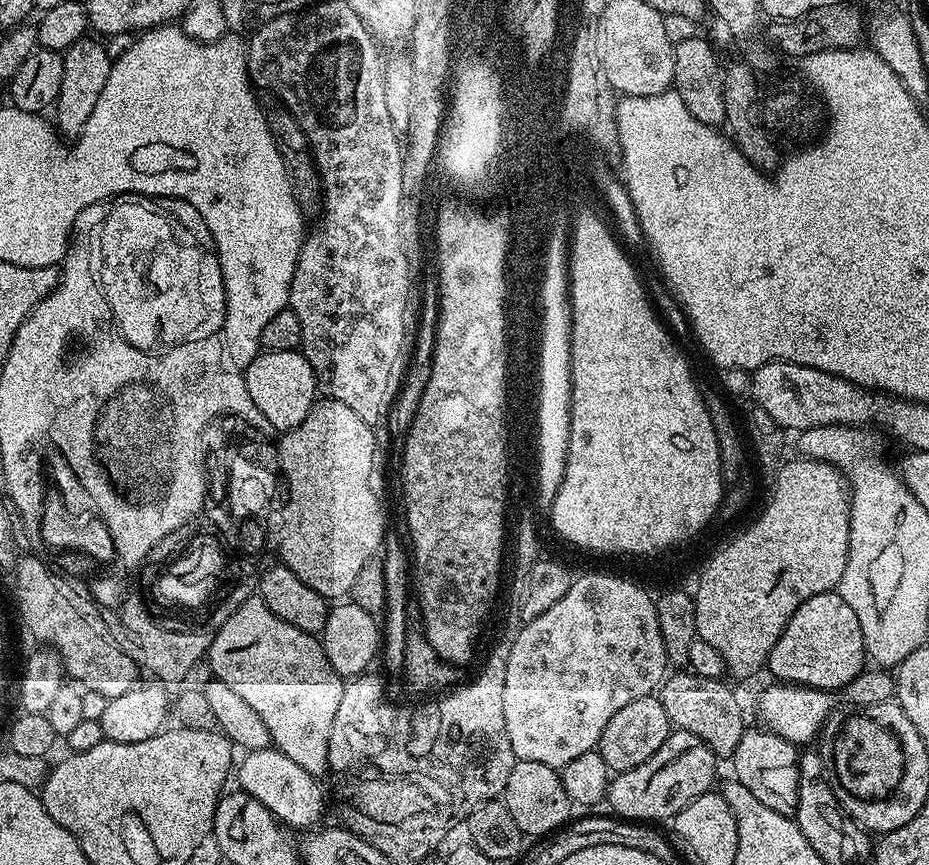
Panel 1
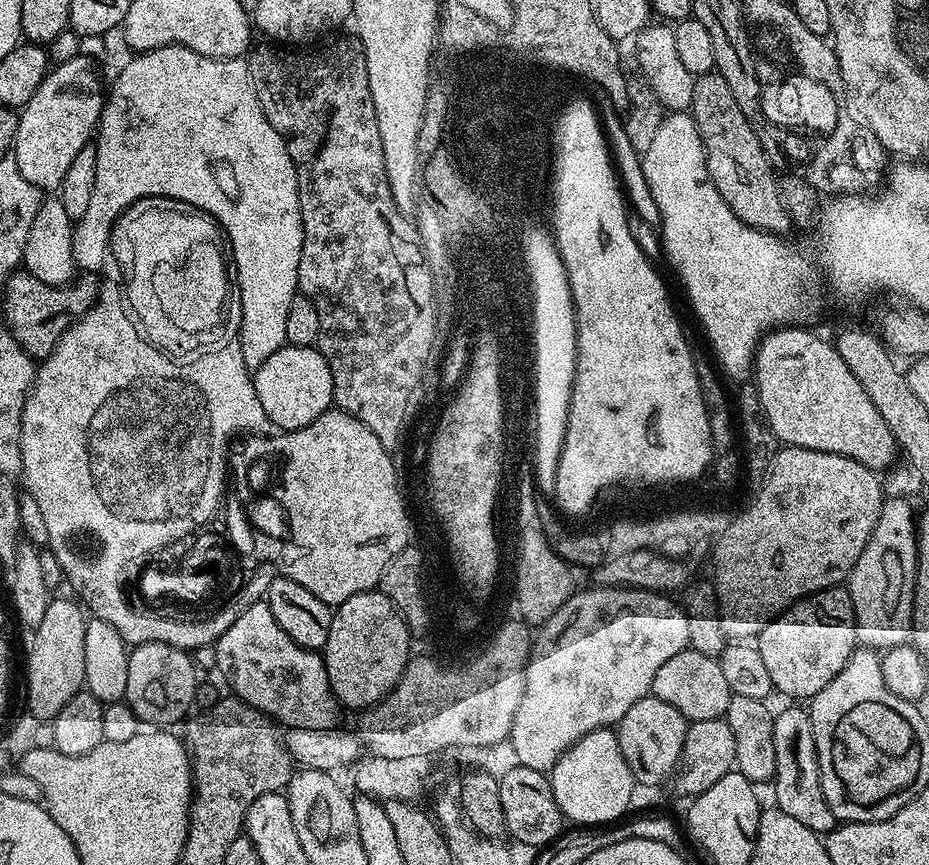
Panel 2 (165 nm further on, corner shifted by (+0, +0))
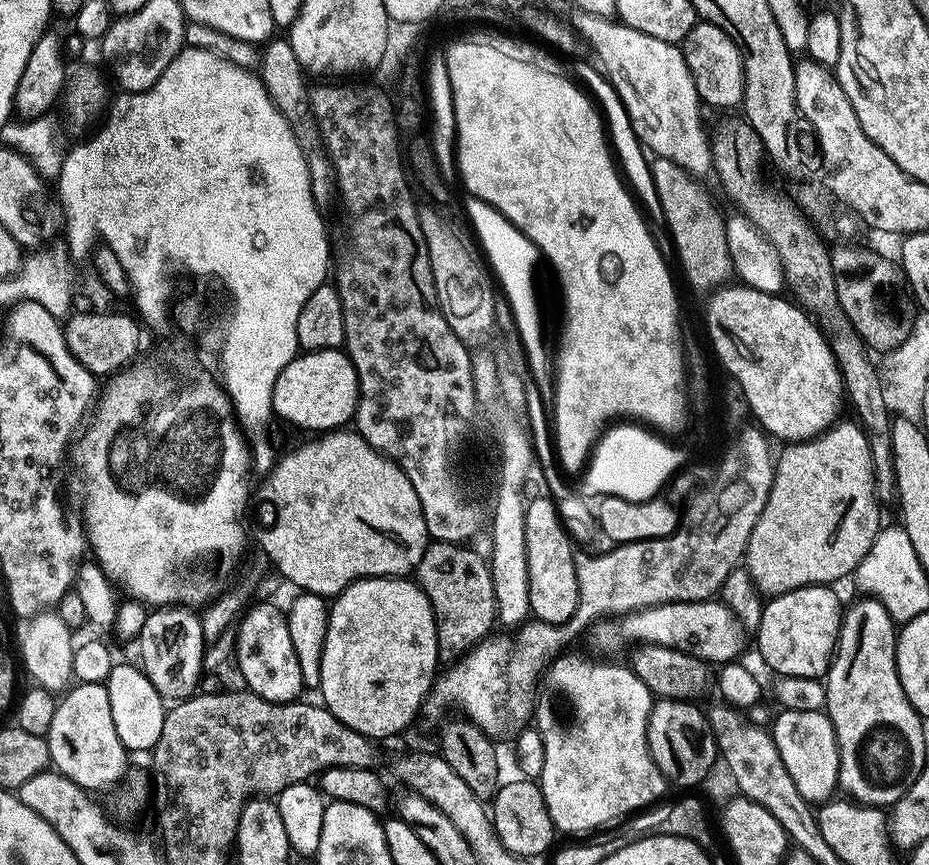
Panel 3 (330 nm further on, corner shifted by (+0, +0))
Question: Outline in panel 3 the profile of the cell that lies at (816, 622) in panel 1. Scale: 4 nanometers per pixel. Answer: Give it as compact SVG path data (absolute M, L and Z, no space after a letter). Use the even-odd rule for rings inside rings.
M815 584L771 597L764 604L754 636L765 666L773 668L776 676L815 680L827 677L828 667L832 665L832 658L836 654L836 645L840 643L842 607L836 590L832 586Z

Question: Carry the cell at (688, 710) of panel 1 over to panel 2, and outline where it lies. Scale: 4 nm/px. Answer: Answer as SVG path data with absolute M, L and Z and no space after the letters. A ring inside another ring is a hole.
M692 647L682 649L674 658L659 668L654 674L651 695L657 696L662 702L670 702L674 710L683 714L685 720L718 720L728 715L728 707L734 693L722 675L719 659L695 652Z

